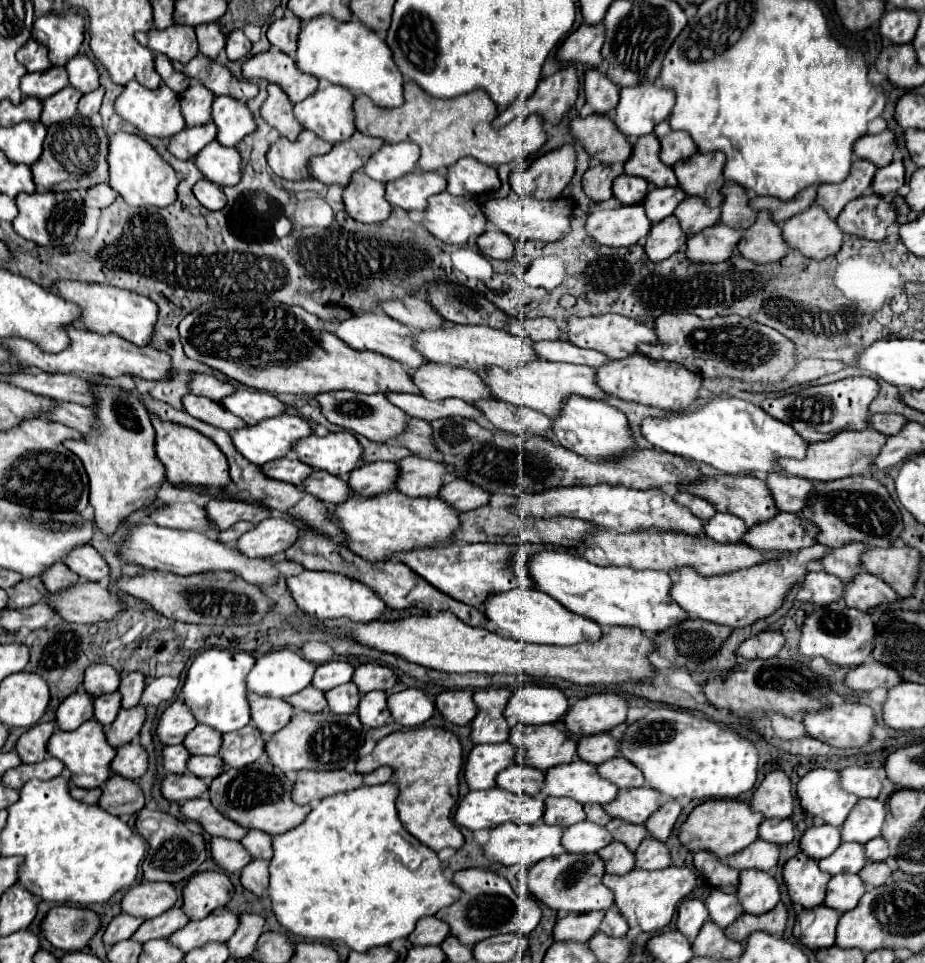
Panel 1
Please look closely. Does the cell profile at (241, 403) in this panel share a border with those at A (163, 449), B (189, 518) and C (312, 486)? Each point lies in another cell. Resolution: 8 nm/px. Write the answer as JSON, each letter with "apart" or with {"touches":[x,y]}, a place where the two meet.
{"A":"apart","B":"apart","C":"apart"}

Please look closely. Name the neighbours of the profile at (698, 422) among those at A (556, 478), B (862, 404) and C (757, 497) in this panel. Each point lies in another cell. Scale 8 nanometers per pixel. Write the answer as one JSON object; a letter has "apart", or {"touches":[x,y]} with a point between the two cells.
{"A":{"touches":[670,453]},"B":{"touches":[785,423]},"C":{"touches":[738,473]}}

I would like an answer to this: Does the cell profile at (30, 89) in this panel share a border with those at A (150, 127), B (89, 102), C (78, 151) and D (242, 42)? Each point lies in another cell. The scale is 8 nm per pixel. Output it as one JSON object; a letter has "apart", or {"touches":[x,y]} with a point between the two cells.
{"A":"apart","B":"apart","C":"apart","D":"apart"}

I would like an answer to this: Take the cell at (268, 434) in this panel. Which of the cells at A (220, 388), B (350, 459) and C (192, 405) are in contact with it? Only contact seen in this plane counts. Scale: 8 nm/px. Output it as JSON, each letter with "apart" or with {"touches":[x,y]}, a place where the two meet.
{"A":"apart","B":{"touches":[298,441]},"C":{"touches":[239,429]}}

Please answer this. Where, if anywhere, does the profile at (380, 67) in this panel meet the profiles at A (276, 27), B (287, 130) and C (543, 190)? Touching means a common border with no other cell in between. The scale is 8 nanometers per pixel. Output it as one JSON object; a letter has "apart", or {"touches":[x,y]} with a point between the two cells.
{"A":{"touches":[297,40]},"B":"apart","C":"apart"}

